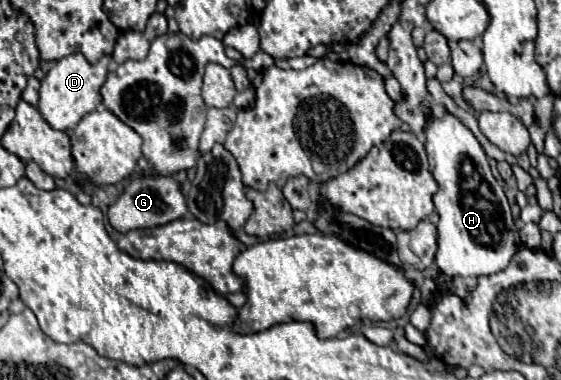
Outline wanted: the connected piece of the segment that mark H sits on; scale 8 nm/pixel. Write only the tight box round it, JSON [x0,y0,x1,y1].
[426,114,522,278]

